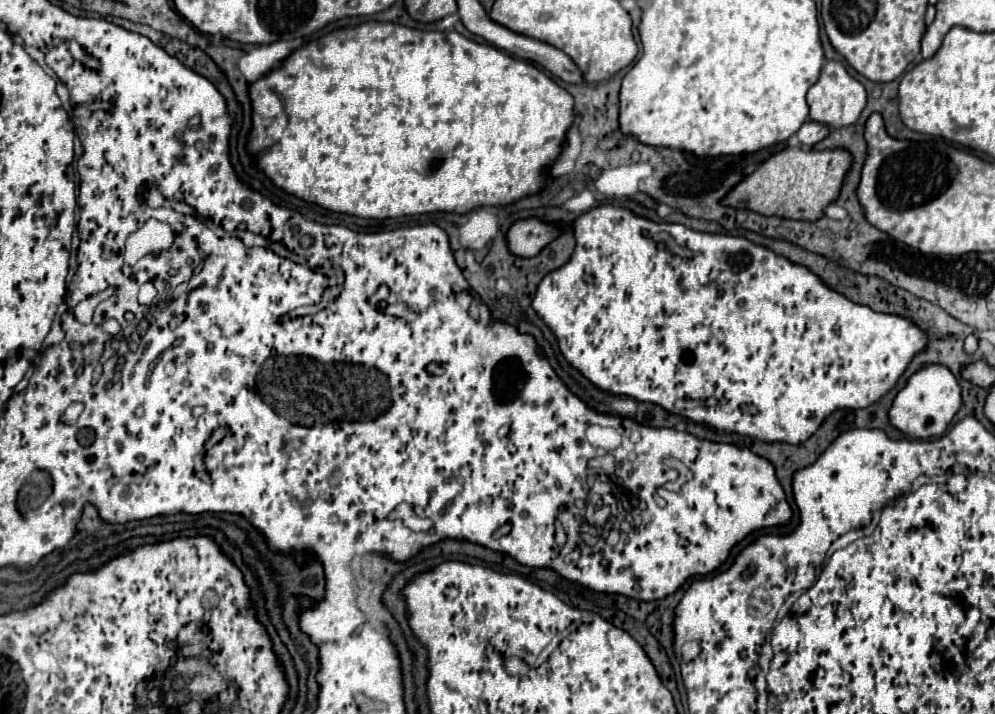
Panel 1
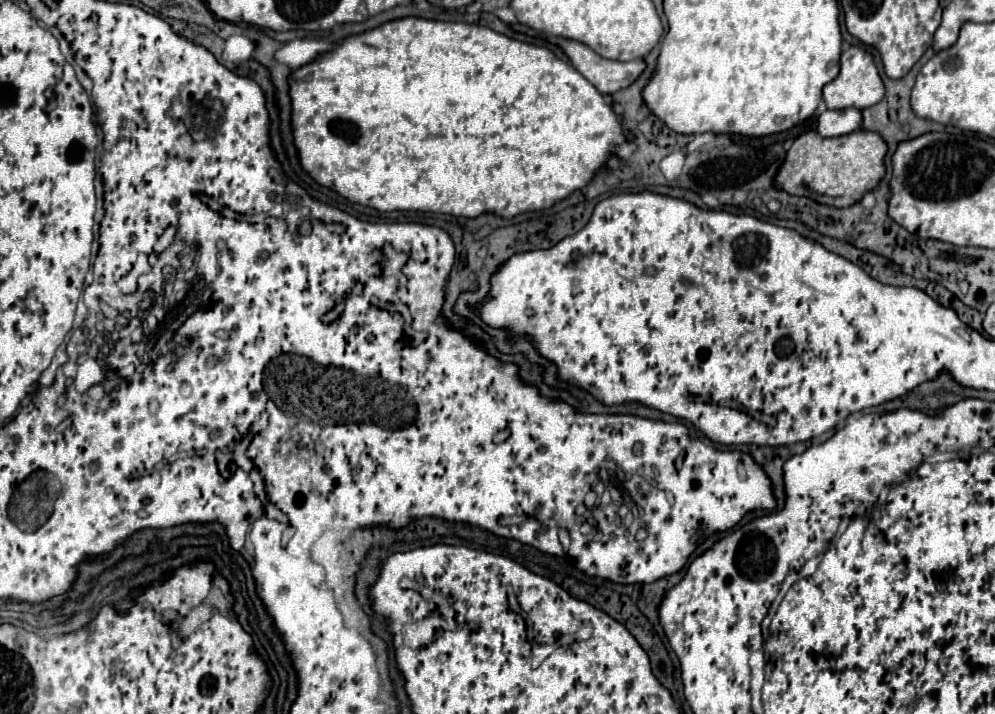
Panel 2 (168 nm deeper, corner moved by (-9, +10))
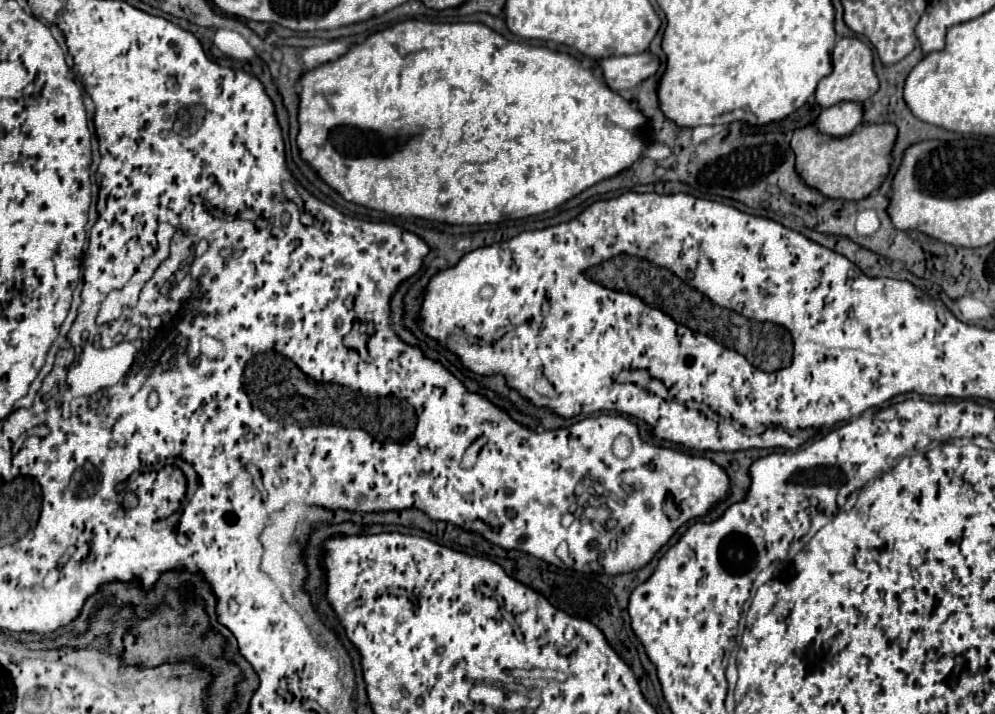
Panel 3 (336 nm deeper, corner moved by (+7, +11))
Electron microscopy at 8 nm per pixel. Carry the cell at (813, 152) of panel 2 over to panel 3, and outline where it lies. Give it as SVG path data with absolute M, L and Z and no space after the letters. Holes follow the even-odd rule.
M860 124L848 136L824 136L814 126L794 132L790 146L796 154L796 174L808 188L818 190L826 198L862 200L878 190L890 168L890 150L896 140L894 124Z

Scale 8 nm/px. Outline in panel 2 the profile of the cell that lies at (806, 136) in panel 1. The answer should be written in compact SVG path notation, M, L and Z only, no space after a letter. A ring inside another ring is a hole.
M840 109L840 111L824 111L818 117L818 133L822 137L840 137L862 127L862 111L860 109Z

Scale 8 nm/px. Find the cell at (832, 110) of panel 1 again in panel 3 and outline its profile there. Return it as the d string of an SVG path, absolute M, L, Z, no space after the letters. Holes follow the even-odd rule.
M842 38L832 52L832 74L818 82L814 92L816 102L822 108L830 108L838 102L866 102L878 90L878 78L872 70L872 50L858 38Z

